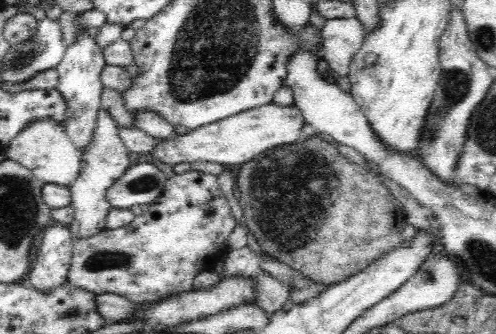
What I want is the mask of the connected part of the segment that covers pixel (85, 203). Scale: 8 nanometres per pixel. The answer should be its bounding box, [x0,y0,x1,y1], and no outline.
[70,108,129,241]

